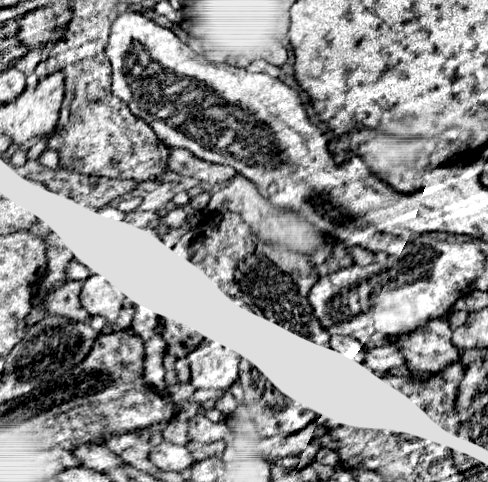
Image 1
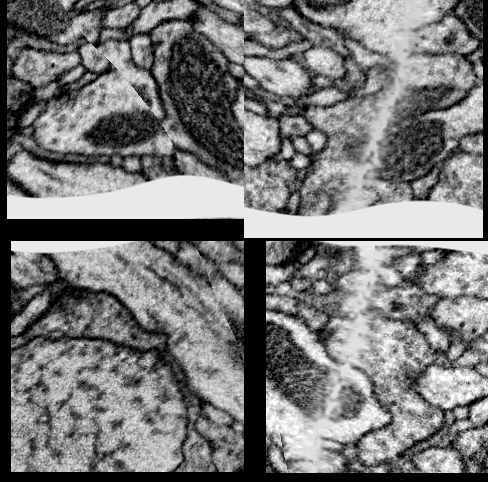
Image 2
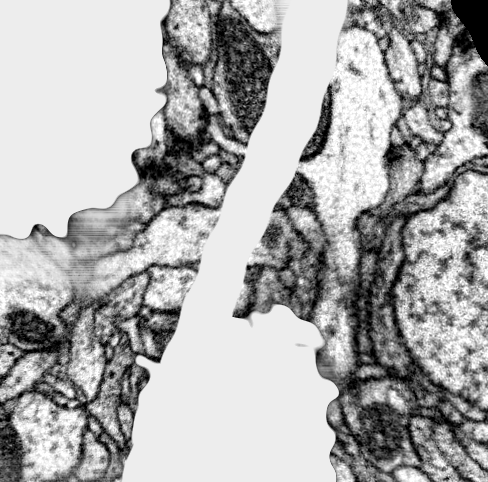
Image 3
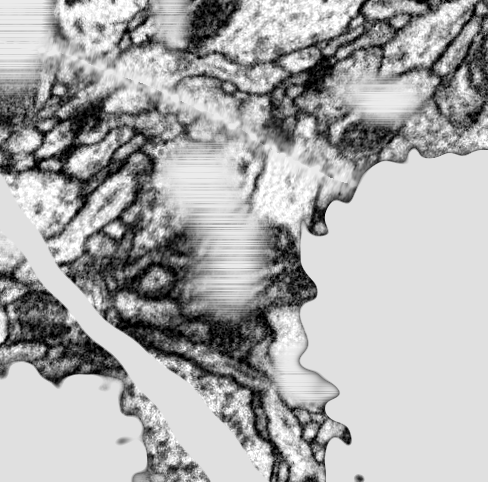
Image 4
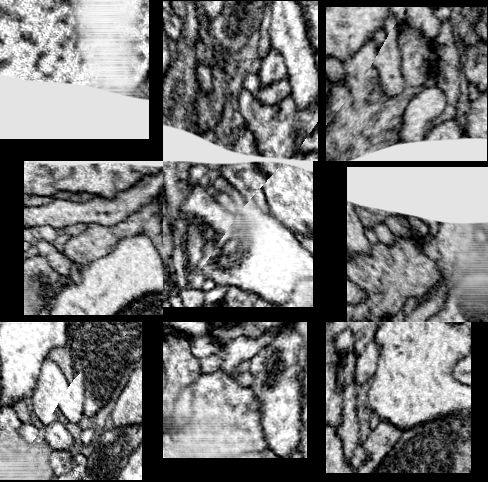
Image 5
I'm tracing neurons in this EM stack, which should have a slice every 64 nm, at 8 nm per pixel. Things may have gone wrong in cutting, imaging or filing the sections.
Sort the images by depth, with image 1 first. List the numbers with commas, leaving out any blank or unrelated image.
1, 2, 3, 4, 5

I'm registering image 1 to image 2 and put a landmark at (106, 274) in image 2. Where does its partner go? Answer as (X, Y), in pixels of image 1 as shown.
(406, 206)

